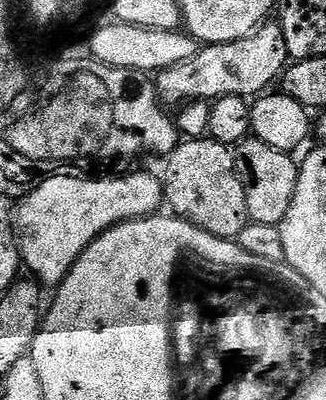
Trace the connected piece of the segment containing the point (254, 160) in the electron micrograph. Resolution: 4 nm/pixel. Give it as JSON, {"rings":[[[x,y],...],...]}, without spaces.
{"rings":[[[254,135],[240,141],[234,146],[233,152],[241,187],[245,187],[248,218],[257,224],[282,225],[285,215],[289,215],[293,195],[297,191],[299,165],[294,161],[294,156],[277,147],[269,147],[269,143]]]}

